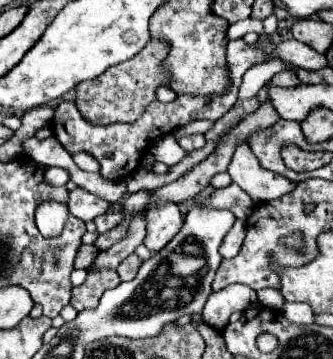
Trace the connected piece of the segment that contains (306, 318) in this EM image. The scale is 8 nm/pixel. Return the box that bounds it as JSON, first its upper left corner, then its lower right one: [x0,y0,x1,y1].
[281,304,313,324]

